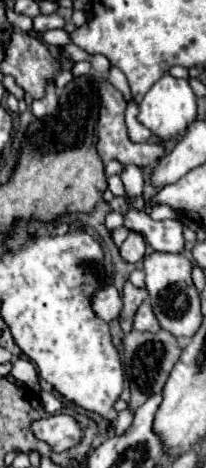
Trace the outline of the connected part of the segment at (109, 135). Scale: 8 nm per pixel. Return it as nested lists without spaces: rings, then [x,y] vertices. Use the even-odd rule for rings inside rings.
[[[98,80],[98,96],[100,96],[100,118],[98,118],[98,154],[102,156],[104,162],[110,160],[118,160],[122,164],[136,164],[136,166],[146,166],[150,162],[156,160],[156,156],[164,154],[162,144],[158,142],[130,142],[128,134],[126,134],[126,124],[124,124],[124,98],[122,94],[106,80]]]

